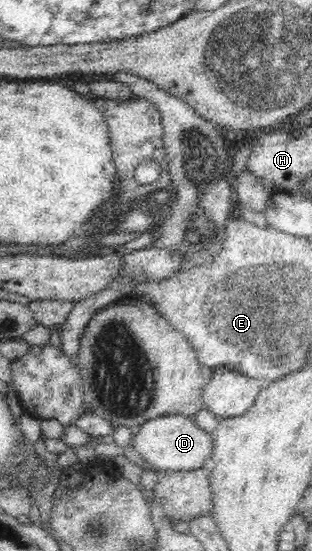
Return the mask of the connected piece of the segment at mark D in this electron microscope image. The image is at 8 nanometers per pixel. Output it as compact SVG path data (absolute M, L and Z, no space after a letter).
M168 415L150 418L135 428L130 444L156 471L194 471L202 469L204 461L212 455L213 441L214 436L202 431L192 417Z

